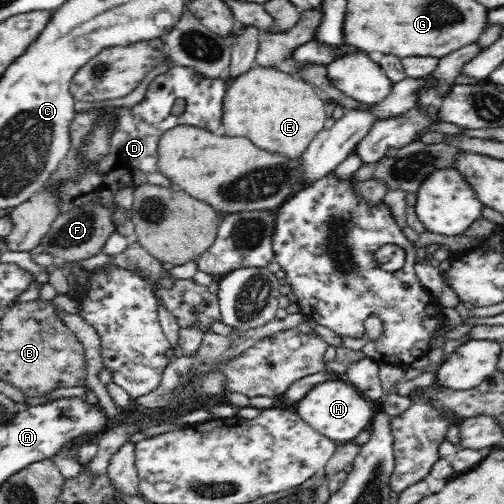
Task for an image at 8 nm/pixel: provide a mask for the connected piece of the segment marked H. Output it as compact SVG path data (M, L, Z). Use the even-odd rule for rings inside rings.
M330 379L315 384L299 401L293 411L314 430L339 444L348 443L366 429L372 420L372 402L345 379Z

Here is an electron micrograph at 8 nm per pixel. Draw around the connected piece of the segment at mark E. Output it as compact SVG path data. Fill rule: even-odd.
M254 66L230 83L223 98L221 124L224 134L230 138L247 138L260 150L296 160L301 158L316 134L330 124L324 108L327 101L302 77L276 71L272 67Z

